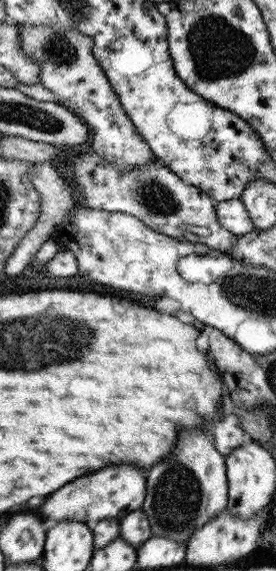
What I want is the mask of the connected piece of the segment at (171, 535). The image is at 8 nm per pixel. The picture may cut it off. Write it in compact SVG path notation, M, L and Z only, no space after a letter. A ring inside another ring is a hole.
M197 427L189 431L181 431L179 443L175 451L171 453L169 459L153 467L147 475L147 495L140 508L147 516L149 528L153 537L165 537L175 542L186 543L193 533L207 525L208 521L215 519L228 503L228 478L227 465L225 464L224 455L221 455L211 441L207 440L207 430Z

